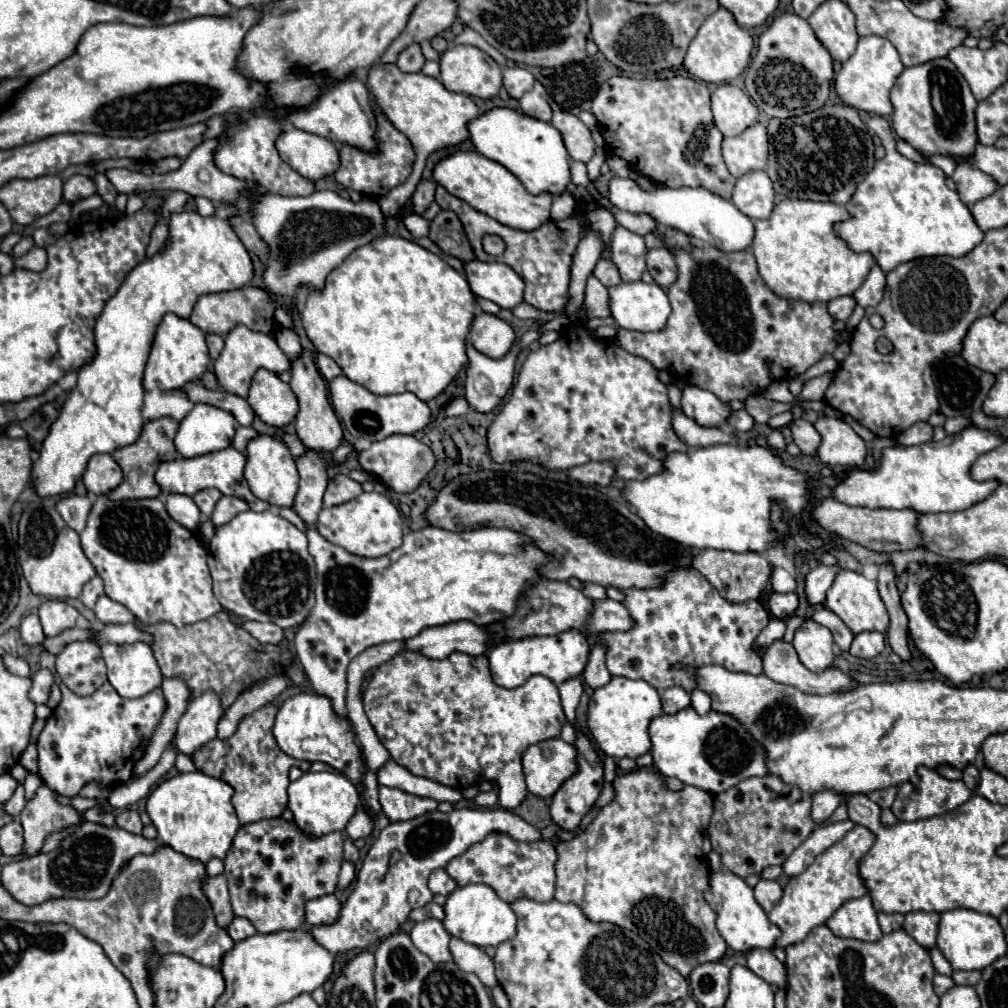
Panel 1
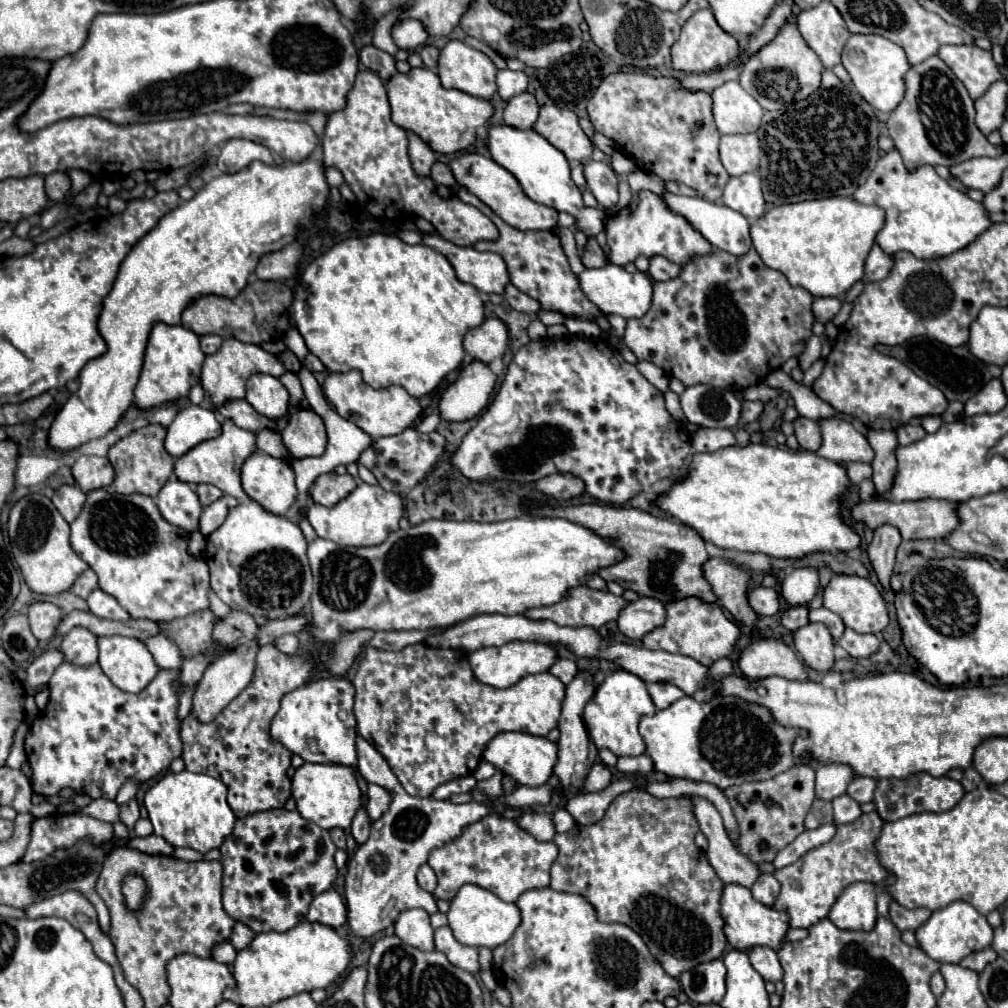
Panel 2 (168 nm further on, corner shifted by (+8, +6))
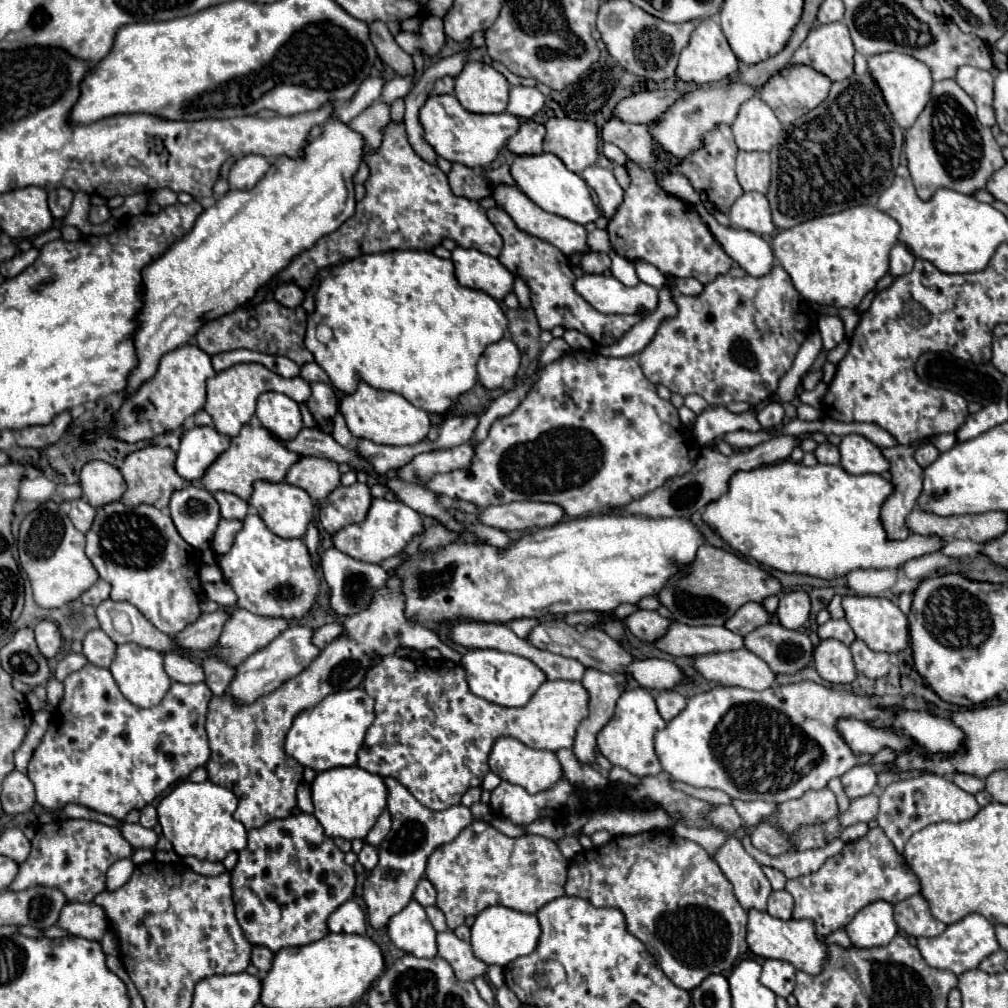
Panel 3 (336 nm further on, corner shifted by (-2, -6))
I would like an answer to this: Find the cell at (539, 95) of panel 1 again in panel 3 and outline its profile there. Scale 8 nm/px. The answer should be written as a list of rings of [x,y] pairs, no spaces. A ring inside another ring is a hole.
[[[528,120],[508,140],[508,150],[512,156],[540,154],[542,152],[542,138],[544,138],[544,126],[534,120]]]

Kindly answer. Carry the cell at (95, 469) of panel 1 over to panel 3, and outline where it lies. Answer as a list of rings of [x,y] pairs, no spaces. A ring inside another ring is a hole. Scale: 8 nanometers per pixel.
[[[92,460],[84,464],[80,474],[80,486],[86,500],[94,508],[120,500],[126,490],[126,482],[120,470],[102,460]]]

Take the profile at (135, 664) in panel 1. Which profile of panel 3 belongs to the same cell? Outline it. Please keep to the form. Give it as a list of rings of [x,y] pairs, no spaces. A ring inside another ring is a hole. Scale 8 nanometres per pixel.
[[[122,644],[116,650],[116,658],[110,666],[110,672],[120,688],[120,692],[140,708],[152,708],[156,706],[168,692],[172,680],[164,672],[164,656],[160,652],[154,652],[150,648],[142,648],[136,644]]]

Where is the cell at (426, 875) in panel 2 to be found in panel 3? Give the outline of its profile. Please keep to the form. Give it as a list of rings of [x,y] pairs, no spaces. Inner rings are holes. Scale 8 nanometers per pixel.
[[[422,878],[422,880],[418,882],[418,886],[416,886],[416,890],[414,890],[414,900],[420,902],[422,906],[432,906],[432,904],[436,904],[436,890],[434,890],[434,886],[432,886],[426,878]]]

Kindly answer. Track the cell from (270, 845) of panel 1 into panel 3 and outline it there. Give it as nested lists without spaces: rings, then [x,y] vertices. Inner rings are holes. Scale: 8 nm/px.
[[[294,814],[282,820],[272,820],[262,828],[248,832],[248,846],[238,852],[238,864],[230,872],[236,920],[252,946],[266,946],[272,952],[288,946],[312,944],[328,934],[328,916],[346,900],[352,898],[356,876],[352,866],[344,862],[344,852],[334,844],[330,836],[322,832],[322,826],[312,814]]]

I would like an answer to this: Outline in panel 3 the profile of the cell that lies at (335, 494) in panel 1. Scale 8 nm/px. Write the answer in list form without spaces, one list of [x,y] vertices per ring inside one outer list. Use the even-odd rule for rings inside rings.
[[[366,484],[338,486],[326,500],[318,504],[318,518],[328,534],[334,534],[350,524],[364,522],[372,504],[370,488]]]

